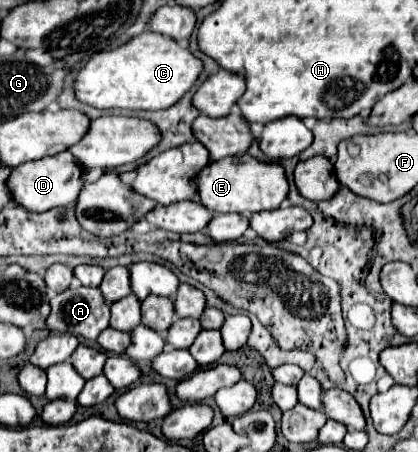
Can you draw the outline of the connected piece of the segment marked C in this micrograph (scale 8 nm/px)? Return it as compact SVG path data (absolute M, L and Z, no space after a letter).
M144 31L114 51L92 55L76 75L76 97L98 109L168 109L194 87L202 69L202 61L194 57L188 47L180 47L178 41L166 35Z

